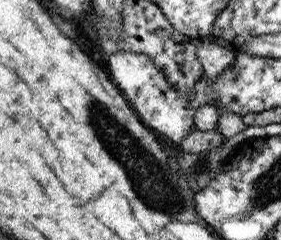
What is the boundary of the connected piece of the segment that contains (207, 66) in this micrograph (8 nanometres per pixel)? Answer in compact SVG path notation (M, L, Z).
M213 39L198 40L193 45L205 78L216 78L219 72L225 71L236 59L235 48L219 45L219 41Z

